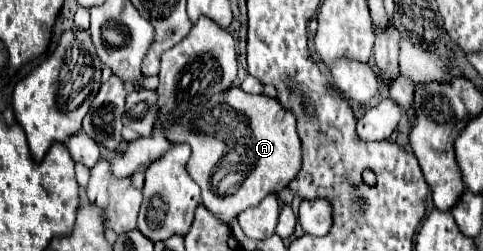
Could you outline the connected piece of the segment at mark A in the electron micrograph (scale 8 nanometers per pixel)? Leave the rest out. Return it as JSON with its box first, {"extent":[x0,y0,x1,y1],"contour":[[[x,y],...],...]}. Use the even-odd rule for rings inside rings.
{"extent":[170,87,300,223],"contour":[[[230,87],[222,95],[214,95],[198,115],[192,115],[190,127],[174,127],[170,131],[172,143],[188,143],[192,147],[188,173],[202,189],[202,205],[230,223],[240,211],[256,207],[268,193],[278,193],[300,169],[300,139],[296,133],[296,119],[276,99],[266,95],[248,95],[240,87]]]}

